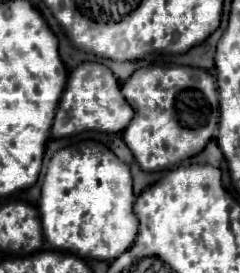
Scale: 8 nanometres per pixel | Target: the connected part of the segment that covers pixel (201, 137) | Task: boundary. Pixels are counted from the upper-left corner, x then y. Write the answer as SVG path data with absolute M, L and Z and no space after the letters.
M146 66L136 70L124 84L122 94L134 110L134 118L130 120L128 128L124 130L124 142L132 150L134 158L138 160L140 168L146 172L164 170L172 164L180 164L186 158L198 154L214 136L218 128L218 92L214 76L200 68L190 66Z

